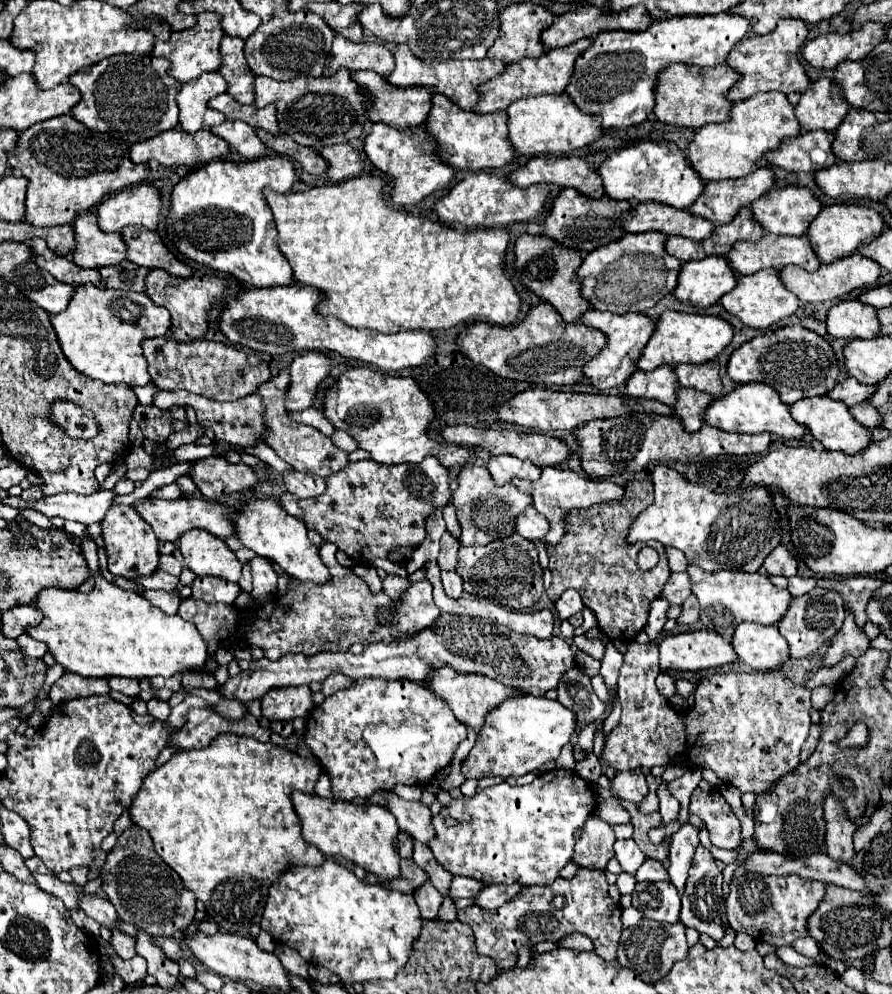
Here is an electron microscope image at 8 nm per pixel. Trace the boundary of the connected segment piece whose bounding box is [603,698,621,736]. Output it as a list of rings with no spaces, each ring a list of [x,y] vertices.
[[[615,698],[615,708],[613,708],[613,712],[611,712],[611,714],[605,718],[605,722],[603,722],[603,736],[609,734],[609,732],[617,726],[619,716],[621,716],[621,708],[619,708],[619,702],[617,702],[617,698]]]

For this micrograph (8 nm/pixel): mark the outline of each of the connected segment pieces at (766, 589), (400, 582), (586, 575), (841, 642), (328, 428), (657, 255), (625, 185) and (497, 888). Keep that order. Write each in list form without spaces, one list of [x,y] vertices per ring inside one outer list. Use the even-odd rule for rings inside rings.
[[[699,566],[687,568],[691,580],[691,592],[699,600],[699,614],[705,628],[715,630],[723,638],[731,638],[733,630],[741,622],[757,622],[757,624],[777,624],[791,602],[791,594],[783,588],[777,588],[769,582],[765,574],[745,572],[745,570],[721,570],[721,572],[705,572]]]
[[[387,574],[387,578],[383,580],[383,592],[393,596],[395,602],[401,598],[401,592],[407,590],[407,586],[409,586],[409,580],[401,578],[401,576],[395,576],[395,574]]]
[[[633,480],[629,484],[625,484],[625,496],[617,502],[603,502],[603,504],[595,504],[591,508],[583,508],[583,510],[569,510],[567,514],[567,526],[565,526],[565,534],[559,540],[557,546],[549,546],[545,542],[547,548],[547,556],[549,556],[549,570],[553,576],[553,584],[547,590],[547,596],[551,598],[551,602],[557,602],[559,596],[573,588],[581,594],[583,604],[593,610],[597,622],[599,622],[599,630],[609,636],[611,640],[621,640],[625,644],[633,642],[633,638],[645,628],[647,624],[647,616],[649,616],[649,604],[653,598],[657,598],[671,574],[669,566],[667,566],[667,554],[665,554],[665,546],[661,542],[647,542],[647,544],[635,544],[635,546],[627,546],[625,538],[629,532],[629,526],[633,524],[633,520],[639,516],[639,512],[643,512],[649,504],[653,502],[653,484],[649,480]],[[651,546],[659,552],[659,562],[655,568],[651,570],[641,570],[637,566],[637,554],[641,548]]]
[[[849,612],[843,622],[843,628],[835,634],[835,638],[831,640],[831,646],[827,648],[827,654],[823,658],[823,668],[831,668],[831,666],[839,664],[845,656],[859,658],[865,654],[867,648],[869,648],[869,638],[855,624],[853,614]]]
[[[307,408],[303,412],[293,412],[291,414],[291,420],[299,422],[299,424],[307,424],[307,426],[313,426],[313,428],[319,428],[321,434],[325,436],[331,436],[335,432],[335,428],[331,426],[331,422],[323,416],[321,410],[315,410],[315,408]]]
[[[659,232],[623,234],[619,240],[589,252],[577,270],[583,300],[595,310],[613,314],[645,312],[653,308],[663,296],[675,290],[679,276],[677,270],[667,272],[665,238],[667,236]]]
[[[639,142],[623,148],[601,162],[597,172],[609,198],[629,202],[659,202],[679,210],[687,210],[703,194],[705,188],[705,184],[699,180],[699,174],[691,168],[687,156],[681,154],[671,142]]]
[[[493,884],[493,886],[485,886],[477,896],[475,896],[475,904],[483,910],[495,910],[499,906],[503,906],[505,902],[509,902],[515,894],[519,894],[521,886],[519,884]]]

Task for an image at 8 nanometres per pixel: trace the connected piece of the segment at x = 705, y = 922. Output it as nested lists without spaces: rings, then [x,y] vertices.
[[[703,846],[697,848],[693,866],[689,870],[689,878],[685,884],[685,892],[681,894],[681,924],[687,928],[695,928],[699,934],[709,934],[713,940],[721,940],[725,936],[725,930],[729,926],[727,914],[725,914],[725,900],[723,900],[723,874],[717,868],[711,852]]]

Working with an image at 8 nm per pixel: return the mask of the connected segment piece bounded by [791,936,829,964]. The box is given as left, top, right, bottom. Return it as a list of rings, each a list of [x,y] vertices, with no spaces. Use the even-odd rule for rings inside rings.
[[[807,936],[807,938],[799,938],[799,940],[795,940],[795,942],[791,944],[791,948],[793,948],[793,950],[797,950],[799,954],[807,956],[807,958],[815,958],[815,960],[821,960],[823,964],[829,960],[829,958],[827,958],[827,956],[821,952],[819,944],[817,944],[815,940],[811,940],[809,936]]]

